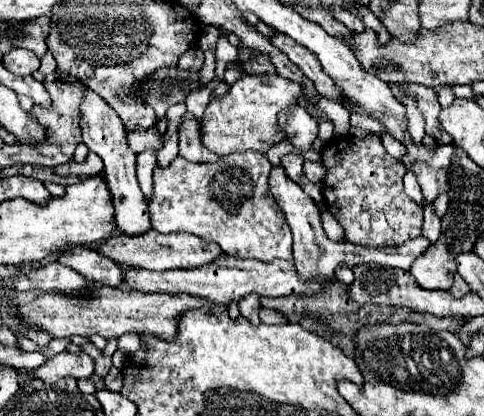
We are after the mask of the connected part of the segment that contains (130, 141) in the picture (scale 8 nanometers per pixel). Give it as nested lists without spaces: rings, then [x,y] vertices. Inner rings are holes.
[[[135,127],[133,131],[127,131],[127,145],[129,149],[139,155],[147,149],[153,151],[161,151],[163,147],[163,133],[159,133],[157,127],[151,129],[143,129],[143,127]]]

